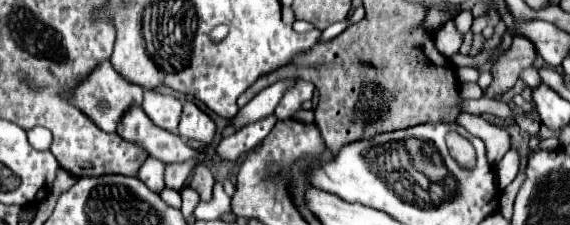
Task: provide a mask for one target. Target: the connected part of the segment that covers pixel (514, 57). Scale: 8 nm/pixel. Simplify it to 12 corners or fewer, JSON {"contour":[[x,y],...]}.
{"contour":[[525,36],[513,38],[509,52],[493,60],[495,98],[535,64],[537,50]]}

